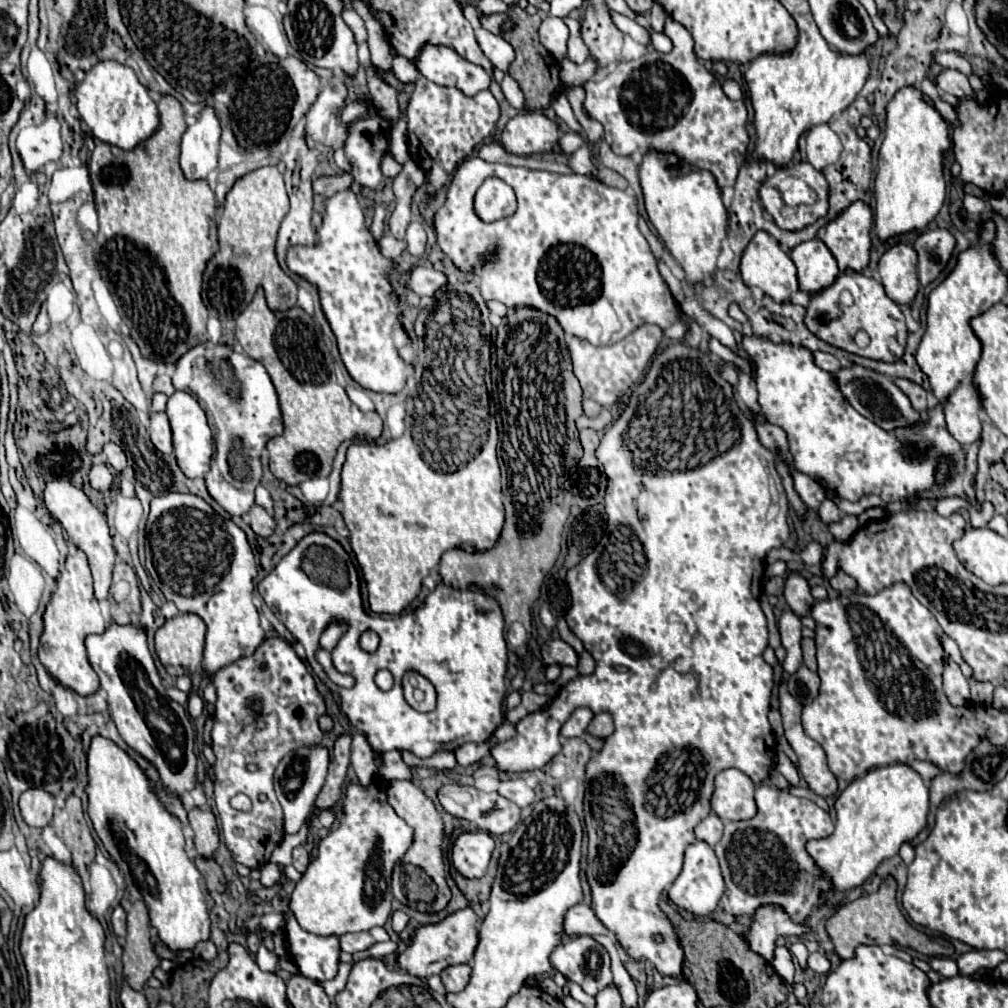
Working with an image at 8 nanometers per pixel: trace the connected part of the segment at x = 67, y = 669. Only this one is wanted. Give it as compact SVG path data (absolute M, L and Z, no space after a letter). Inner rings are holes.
M72 548L64 568L60 570L60 576L56 578L56 590L52 592L50 602L44 610L44 630L42 630L40 648L38 648L40 662L62 686L72 688L82 696L96 692L98 676L88 662L84 638L88 634L100 634L104 632L104 628L106 628L106 622L102 618L98 600L94 598L92 574L88 568L86 554L82 554L82 550L78 548Z

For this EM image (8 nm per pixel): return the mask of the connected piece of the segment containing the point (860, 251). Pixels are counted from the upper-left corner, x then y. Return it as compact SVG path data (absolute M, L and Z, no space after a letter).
M856 200L846 210L842 210L842 214L838 214L838 218L834 218L826 226L822 226L818 230L818 238L834 254L840 270L852 268L856 272L862 272L870 262L870 246L872 246L870 230L872 230L872 226L874 226L874 212L872 212L870 204L864 200Z

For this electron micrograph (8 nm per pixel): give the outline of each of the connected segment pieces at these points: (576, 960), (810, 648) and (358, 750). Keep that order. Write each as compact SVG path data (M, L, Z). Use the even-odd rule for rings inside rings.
M590 936L564 940L550 954L550 962L590 996L612 984L608 952Z
M802 640L802 652L804 652L804 664L810 668L810 670L818 670L818 664L816 664L816 642L814 640Z
M356 734L352 738L352 766L356 770L358 782L362 782L362 786L370 786L370 782L374 782L372 778L378 776L378 766L380 766L380 756L376 754L376 762L374 762L374 750L368 742L368 738L364 734ZM378 764L378 766L376 766Z

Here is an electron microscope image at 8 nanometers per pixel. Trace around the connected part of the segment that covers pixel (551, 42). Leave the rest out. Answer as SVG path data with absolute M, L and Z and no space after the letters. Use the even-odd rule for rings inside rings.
M546 16L540 24L540 42L542 46L556 58L562 60L566 56L566 42L568 42L568 26L564 24L562 18L554 18L554 16Z

